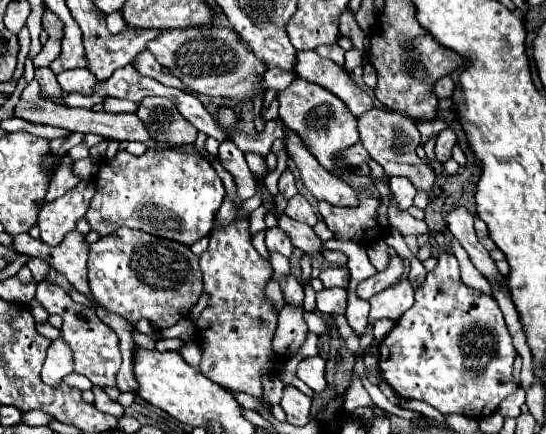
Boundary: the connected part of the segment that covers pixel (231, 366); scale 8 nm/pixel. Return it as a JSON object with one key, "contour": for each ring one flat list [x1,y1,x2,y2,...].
{"contour":[[239,211,239,221,235,225,213,227,209,235,209,247,199,257,209,305,195,321,195,327,197,335,203,337,201,373,227,389,261,397,261,373,267,357,273,357,271,339,277,327,277,315,263,297,263,289,273,277,273,269,251,245,247,219,249,217]]}

